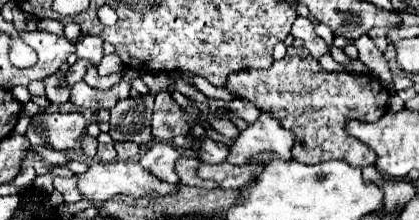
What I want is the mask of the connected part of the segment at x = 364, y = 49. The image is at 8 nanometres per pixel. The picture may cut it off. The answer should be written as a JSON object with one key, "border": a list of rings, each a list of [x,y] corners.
{"border":[[[363,35],[355,41],[355,47],[359,49],[359,59],[369,67],[369,71],[373,75],[377,75],[385,85],[391,83],[391,69],[389,69],[389,63],[387,59],[383,57],[383,53],[375,47],[375,43]]]}

